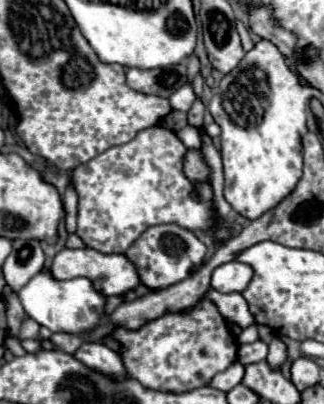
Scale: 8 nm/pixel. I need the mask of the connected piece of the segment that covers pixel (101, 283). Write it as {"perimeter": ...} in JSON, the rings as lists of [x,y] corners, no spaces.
{"perimeter":[[[86,247],[84,249],[62,249],[54,257],[50,273],[58,281],[74,279],[74,277],[86,277],[92,281],[94,289],[102,295],[122,295],[122,293],[140,285],[136,267],[124,255],[102,255],[102,253],[98,253],[94,249],[86,249]]]}

